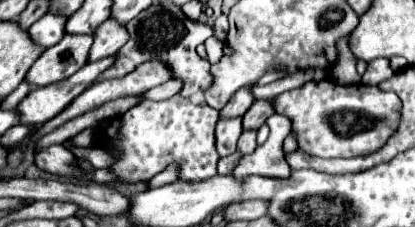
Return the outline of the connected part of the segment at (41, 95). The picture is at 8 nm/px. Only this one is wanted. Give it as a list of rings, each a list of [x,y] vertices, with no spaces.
[[[106,57],[102,61],[86,63],[76,75],[46,85],[46,87],[36,87],[32,89],[18,105],[16,105],[16,115],[22,125],[42,125],[56,117],[68,103],[72,103],[74,97],[78,97],[84,89],[88,89],[94,79],[108,67],[112,65],[112,57]]]

